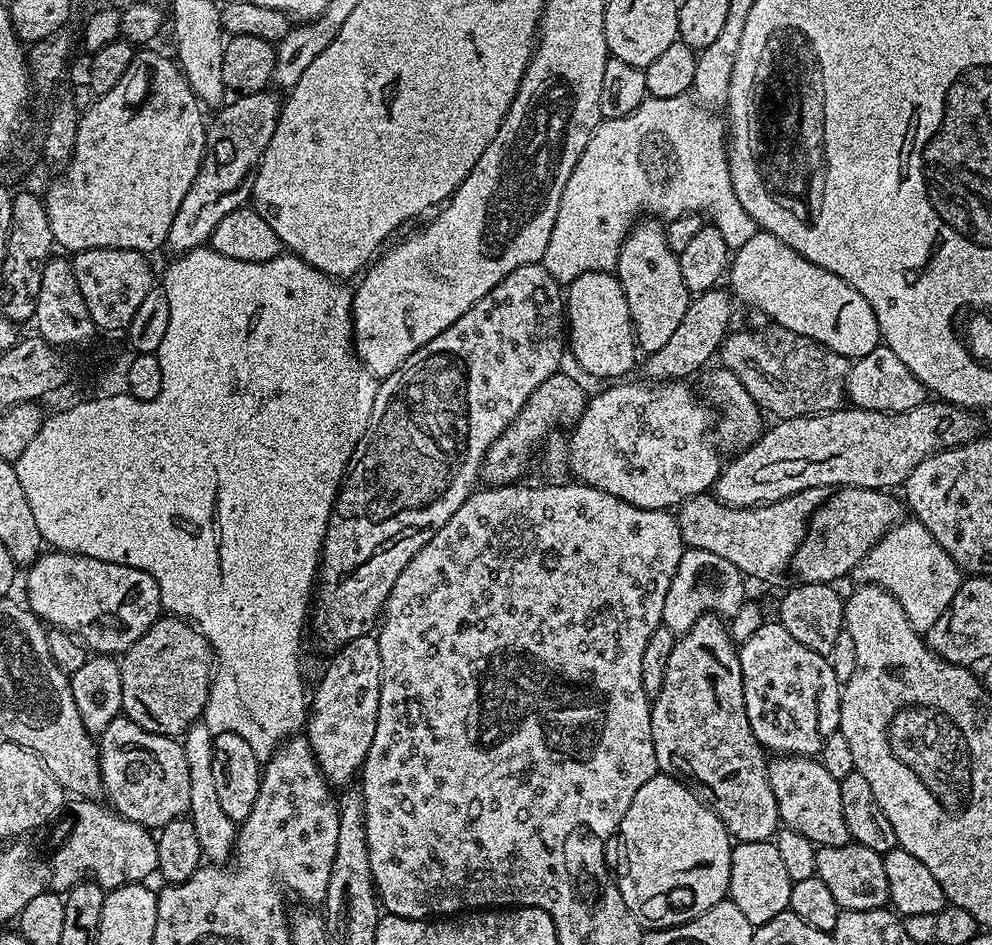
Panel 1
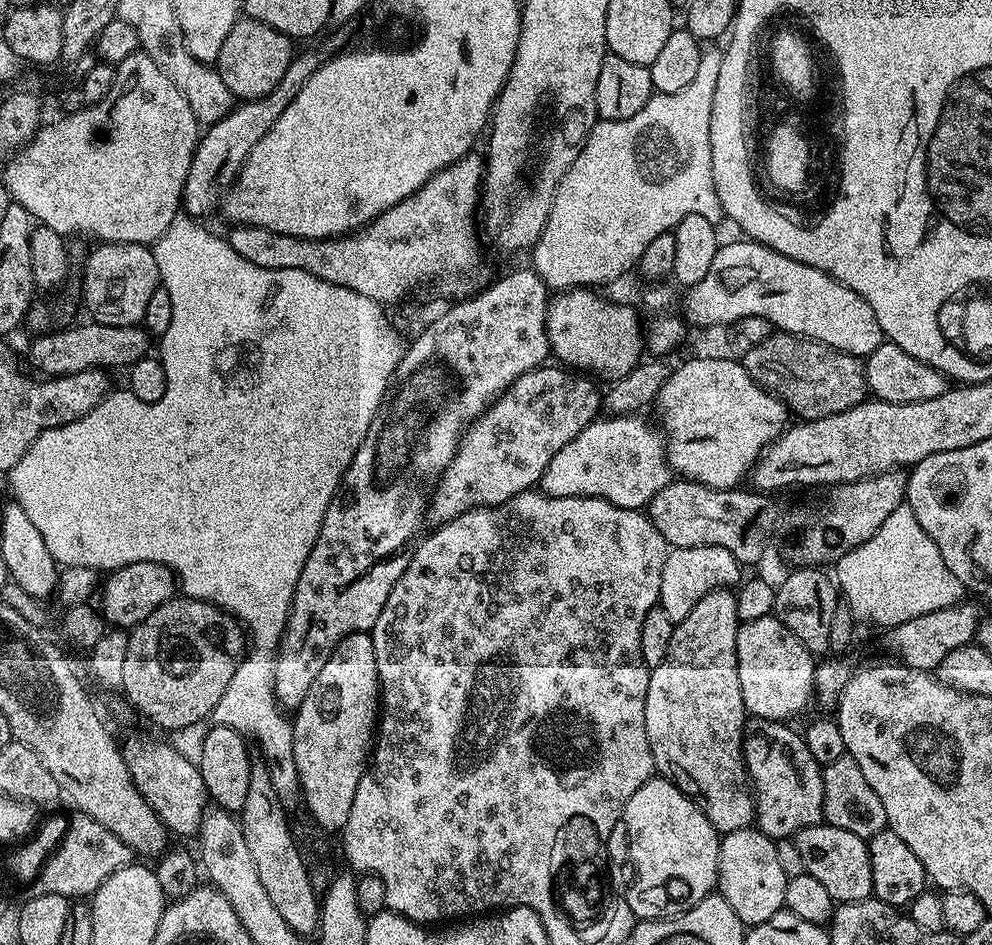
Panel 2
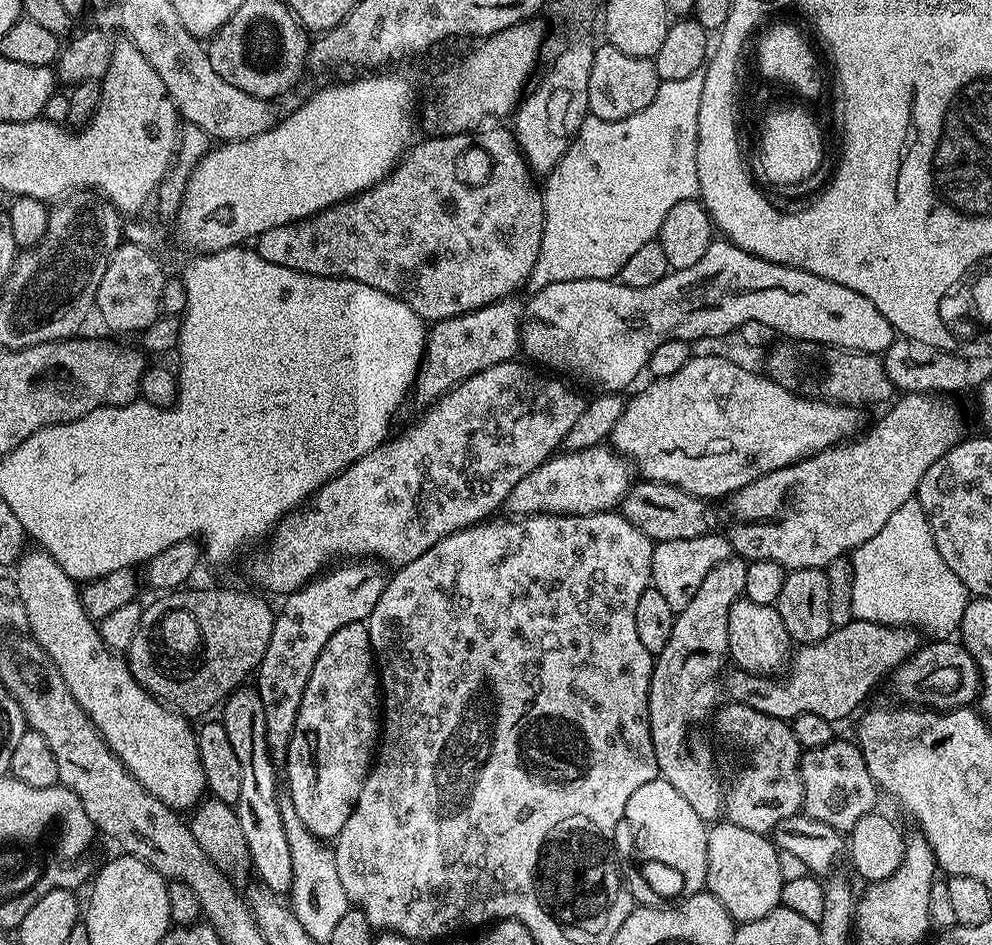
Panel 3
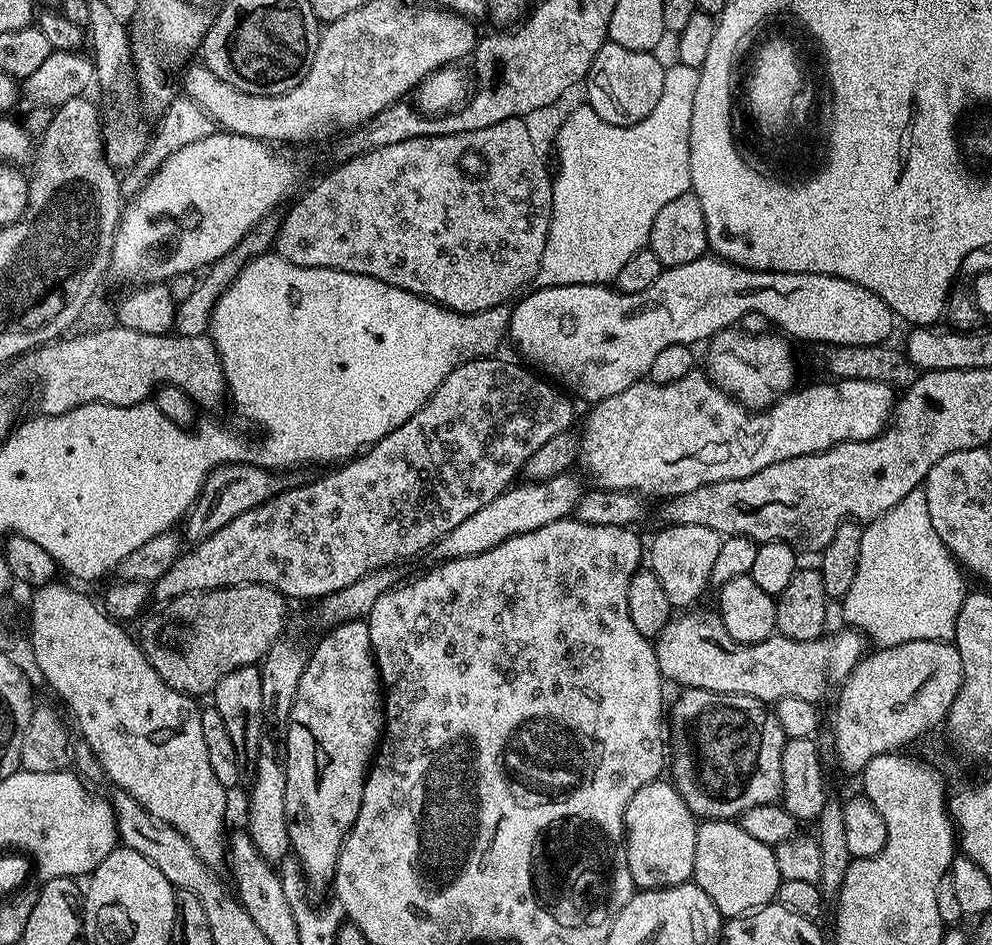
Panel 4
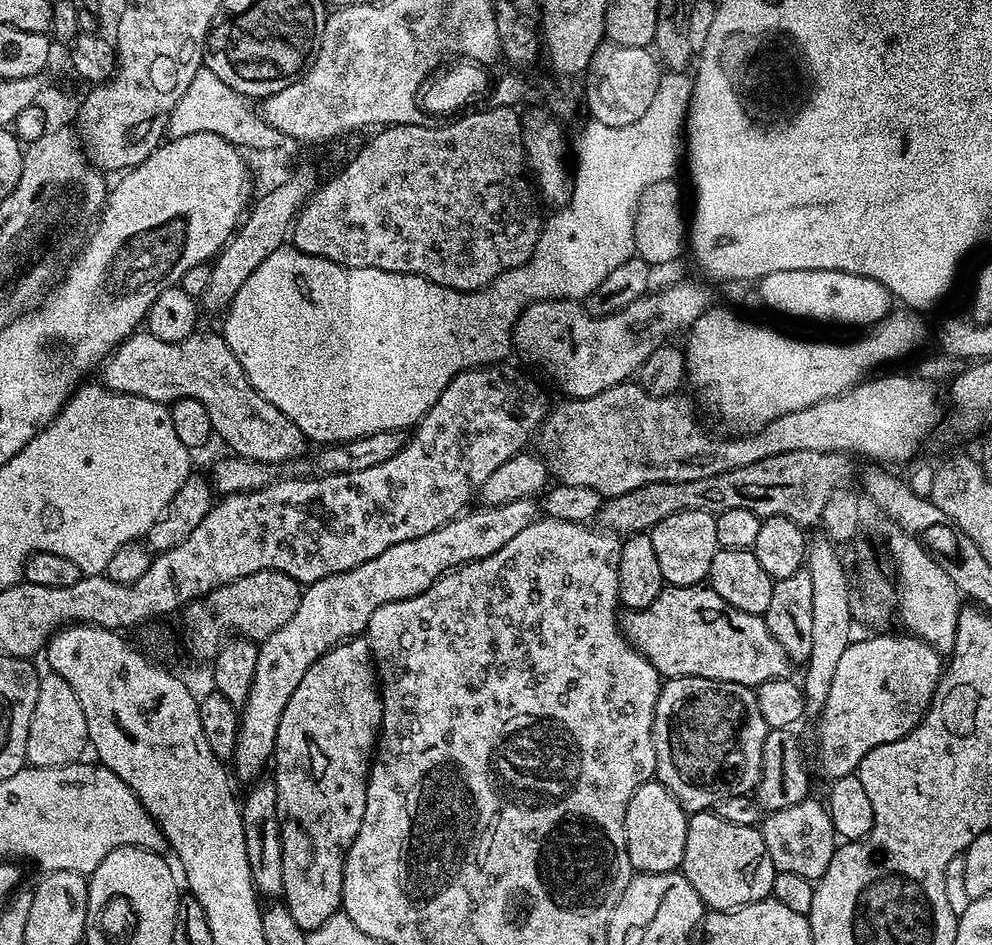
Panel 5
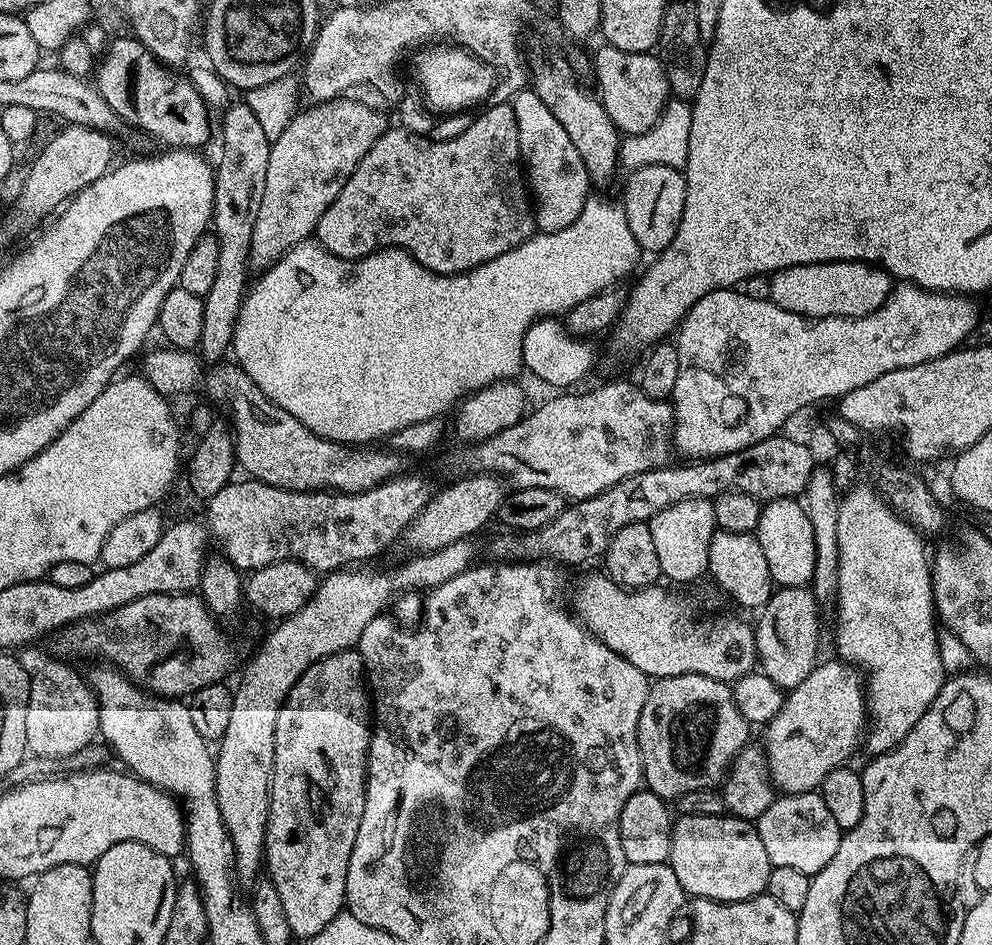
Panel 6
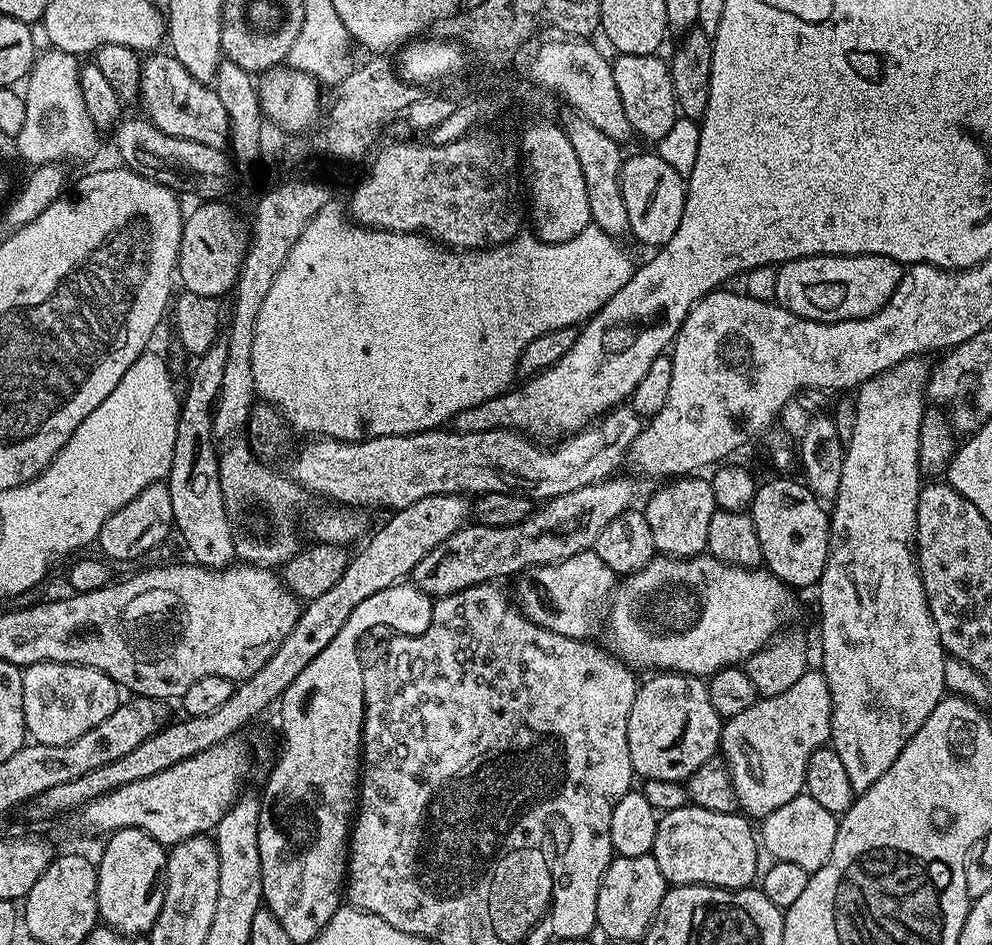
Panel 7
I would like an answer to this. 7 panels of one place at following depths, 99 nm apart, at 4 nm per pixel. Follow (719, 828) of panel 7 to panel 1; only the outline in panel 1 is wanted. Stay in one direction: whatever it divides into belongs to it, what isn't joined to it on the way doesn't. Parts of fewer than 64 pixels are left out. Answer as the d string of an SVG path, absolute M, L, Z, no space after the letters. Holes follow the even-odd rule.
M772 840L737 843L730 858L728 896L742 910L746 922L759 926L770 922L778 914L788 911L793 880L786 874L786 865Z

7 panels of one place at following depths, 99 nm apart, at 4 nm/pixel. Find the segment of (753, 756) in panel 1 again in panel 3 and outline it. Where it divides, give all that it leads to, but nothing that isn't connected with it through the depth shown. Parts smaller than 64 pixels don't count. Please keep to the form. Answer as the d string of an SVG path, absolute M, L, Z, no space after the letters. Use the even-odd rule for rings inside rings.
M733 554L729 556L727 560L718 562L718 566L714 566L714 570L710 570L710 574L706 574L706 582L702 582L702 586L698 586L698 591L694 593L694 598L690 598L690 602L686 602L686 606L682 609L682 611L676 614L674 630L670 630L670 642L666 642L666 646L655 657L652 665L650 694L648 695L648 721L650 722L650 738L654 742L654 758L658 758L660 776L666 782L670 782L670 786L674 786L674 790L678 790L678 794L682 794L682 798L686 798L686 802L690 802L690 807L693 808L694 814L701 816L705 822L719 821L724 810L726 788L722 783L722 780L720 784L719 774L712 769L712 744L706 737L704 737L704 727L706 727L707 724L709 727L710 721L713 719L714 713L717 711L718 705L721 703L720 692L722 696L722 673L725 671L724 660L726 664L726 661L729 659L728 623L730 622L730 606L734 606L734 602L744 596L744 587L746 586L746 570L748 569L748 566L749 561Z

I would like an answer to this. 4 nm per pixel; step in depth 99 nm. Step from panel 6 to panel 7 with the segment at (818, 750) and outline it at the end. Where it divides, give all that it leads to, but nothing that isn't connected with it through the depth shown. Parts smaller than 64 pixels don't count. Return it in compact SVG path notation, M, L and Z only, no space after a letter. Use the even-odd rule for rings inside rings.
M809 670L806 674L802 674L802 678L798 678L798 682L794 682L794 686L790 686L790 690L782 690L782 694L758 698L754 702L754 706L750 706L750 710L742 710L738 714L727 717L720 729L720 752L724 763L728 766L728 773L732 775L732 790L736 794L737 805L752 818L755 818L755 816L757 818L769 816L774 810L778 810L778 806L786 806L786 802L790 802L790 798L801 795L805 791L804 783L806 782L806 770L808 769L810 758L819 748L825 747L831 741L831 738L832 699L830 698L830 690L824 673L820 670Z

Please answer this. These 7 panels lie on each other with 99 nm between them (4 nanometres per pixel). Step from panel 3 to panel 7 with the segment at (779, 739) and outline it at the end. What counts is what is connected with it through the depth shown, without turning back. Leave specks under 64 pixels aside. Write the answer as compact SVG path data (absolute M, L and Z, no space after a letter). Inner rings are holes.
M665 671L652 674L648 681L636 689L634 706L630 706L630 722L626 722L626 738L630 742L630 762L633 773L641 781L675 780L686 782L706 761L720 752L722 717L710 702L707 683L698 676L686 676L679 672Z

